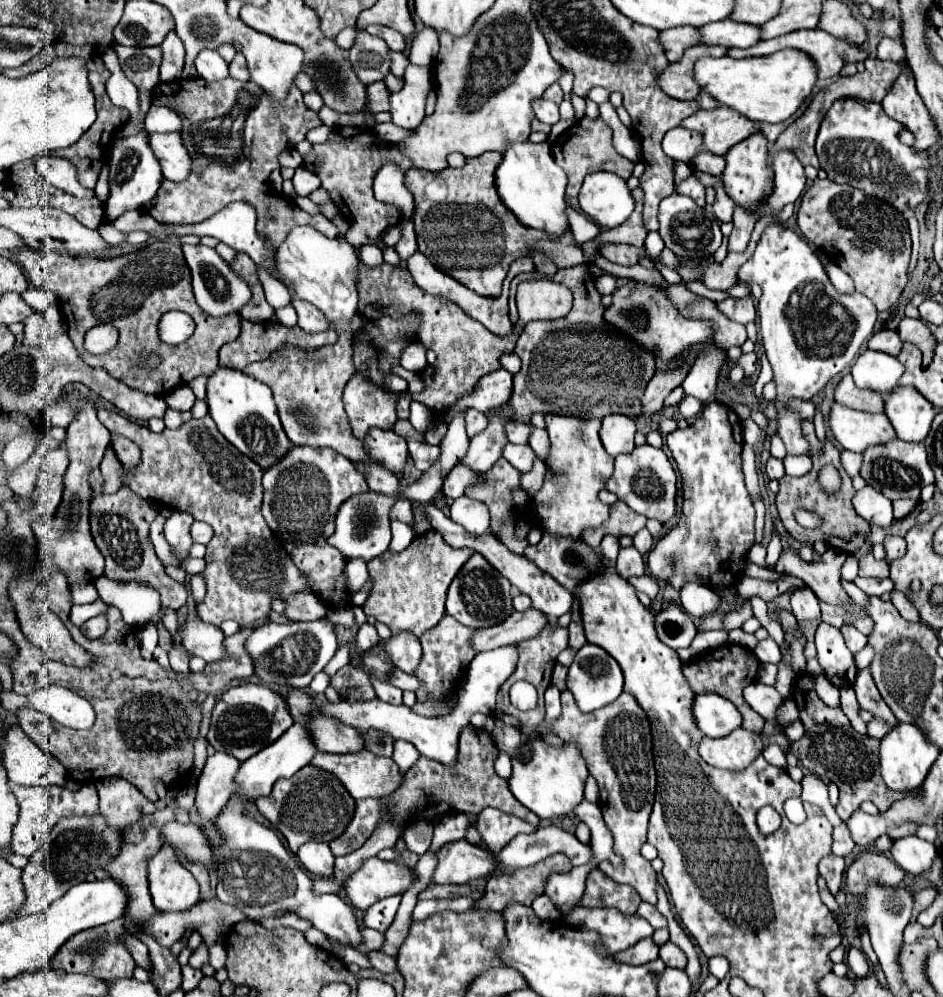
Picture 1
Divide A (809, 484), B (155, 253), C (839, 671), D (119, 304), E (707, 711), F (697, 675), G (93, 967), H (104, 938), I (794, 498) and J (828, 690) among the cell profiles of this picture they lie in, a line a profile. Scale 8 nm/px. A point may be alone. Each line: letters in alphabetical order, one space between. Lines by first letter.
A I
B D
C
E
F
G H
J

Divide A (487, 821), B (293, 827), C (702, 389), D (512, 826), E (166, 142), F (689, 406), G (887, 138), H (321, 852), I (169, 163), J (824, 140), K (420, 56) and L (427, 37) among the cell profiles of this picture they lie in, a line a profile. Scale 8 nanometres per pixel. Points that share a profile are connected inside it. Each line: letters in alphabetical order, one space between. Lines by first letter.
A D
B
C
E I
F
G J
H
K L

